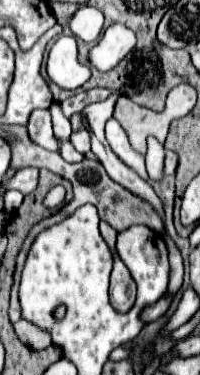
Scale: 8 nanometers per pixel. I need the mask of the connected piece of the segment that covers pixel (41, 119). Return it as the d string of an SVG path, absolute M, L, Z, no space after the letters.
M35 109L31 113L29 123L27 123L27 131L29 131L31 141L35 141L37 145L51 149L51 151L57 151L57 139L53 135L51 115L47 109Z

